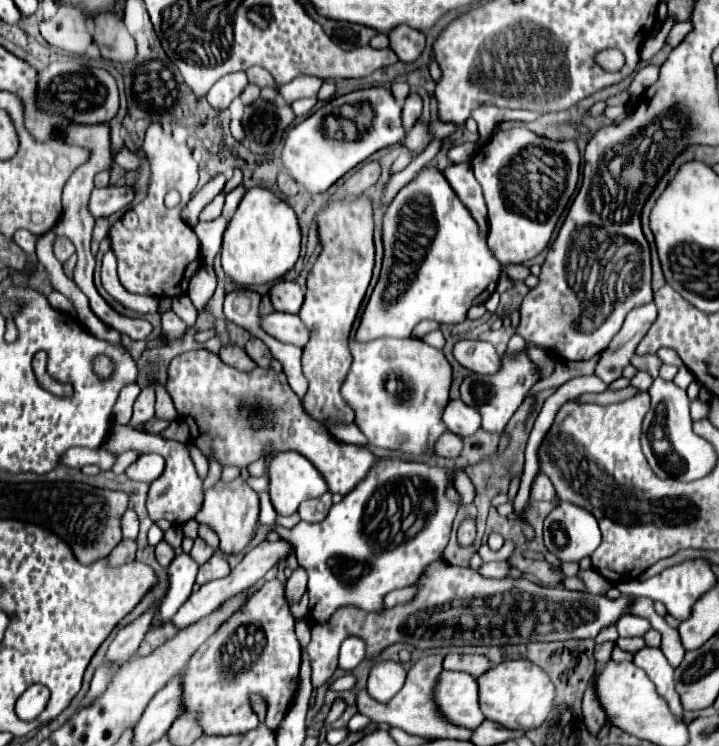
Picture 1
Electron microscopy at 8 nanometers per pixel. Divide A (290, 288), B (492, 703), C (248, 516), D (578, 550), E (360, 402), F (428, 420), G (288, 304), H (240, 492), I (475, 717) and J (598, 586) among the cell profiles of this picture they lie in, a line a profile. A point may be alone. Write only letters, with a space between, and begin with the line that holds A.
A G
B
C H
D
E F
I
J

